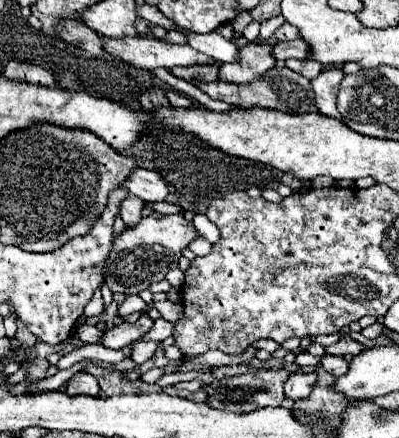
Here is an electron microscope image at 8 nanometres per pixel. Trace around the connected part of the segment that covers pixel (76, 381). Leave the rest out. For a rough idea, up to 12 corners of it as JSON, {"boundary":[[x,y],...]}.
{"boundary":[[76,373],[66,383],[70,395],[100,395],[90,373]]}

